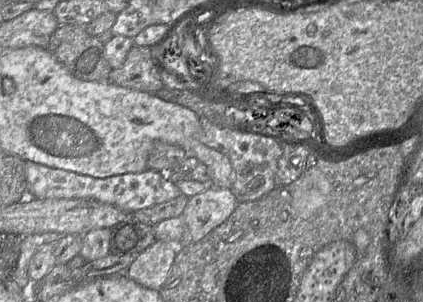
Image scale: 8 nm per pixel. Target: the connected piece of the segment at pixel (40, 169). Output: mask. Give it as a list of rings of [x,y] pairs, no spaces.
[[[32,161],[25,162],[27,194],[30,198],[93,199],[112,205],[126,213],[133,213],[172,200],[182,193],[177,185],[159,172],[147,169],[140,173],[126,173],[107,178],[95,178],[63,169],[51,168]]]

